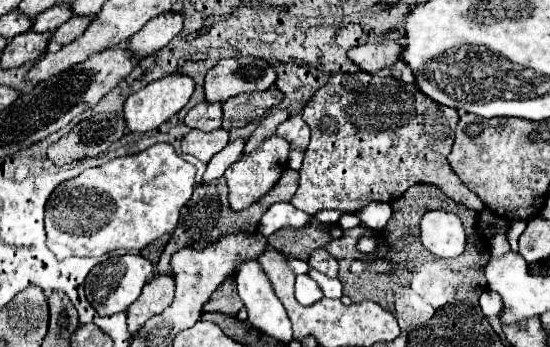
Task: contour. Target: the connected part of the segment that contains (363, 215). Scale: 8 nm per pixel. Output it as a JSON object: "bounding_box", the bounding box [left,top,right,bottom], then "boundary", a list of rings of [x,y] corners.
{"bounding_box":[355,202,393,230],"boundary":[[[369,202],[363,208],[359,208],[355,216],[371,230],[383,230],[393,216],[393,208],[389,202]]]}

